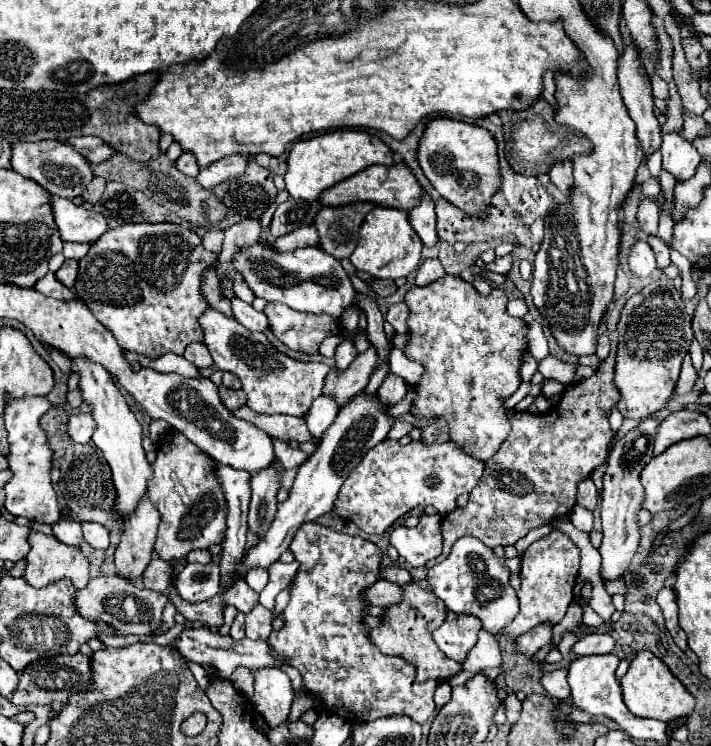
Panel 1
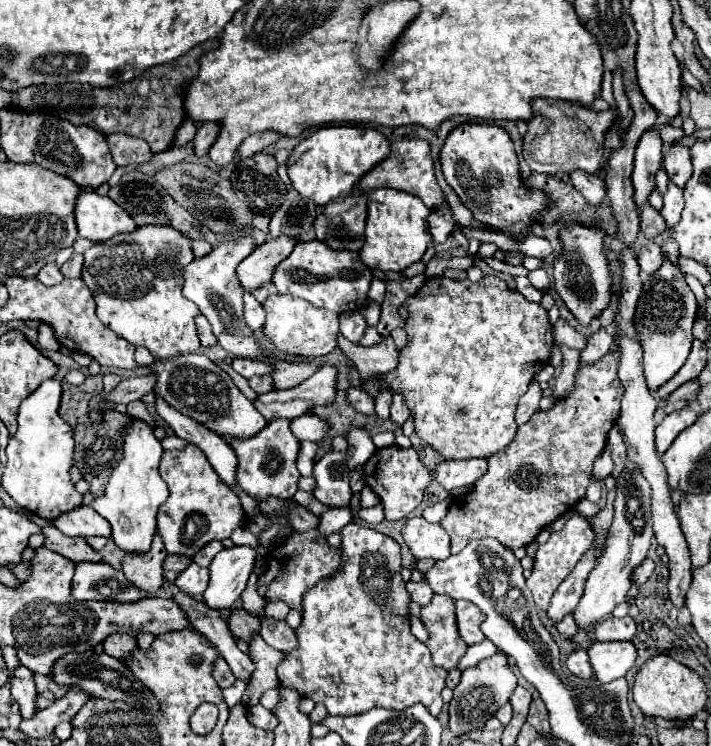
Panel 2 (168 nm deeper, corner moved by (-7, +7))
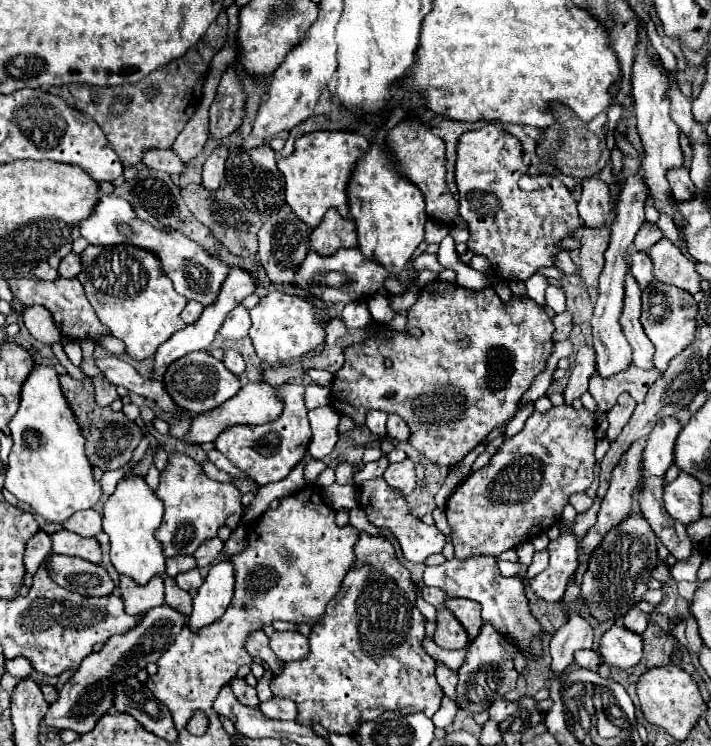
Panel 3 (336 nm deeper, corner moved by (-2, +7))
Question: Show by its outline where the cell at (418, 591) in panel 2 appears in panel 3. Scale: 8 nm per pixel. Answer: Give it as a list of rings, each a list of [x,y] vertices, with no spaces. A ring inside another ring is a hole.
[[[424,586],[422,588],[422,598],[426,602],[434,604],[434,606],[438,606],[438,604],[442,604],[446,600],[446,596],[444,596],[444,592],[440,588],[430,588],[430,586]]]

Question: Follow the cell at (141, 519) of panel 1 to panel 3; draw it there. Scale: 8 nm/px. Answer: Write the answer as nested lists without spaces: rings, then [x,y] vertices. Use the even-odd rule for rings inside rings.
[[[120,576],[120,596],[124,600],[126,612],[130,616],[140,616],[148,608],[164,604],[162,578],[154,576],[146,586],[140,586],[132,578],[128,578],[128,576]]]

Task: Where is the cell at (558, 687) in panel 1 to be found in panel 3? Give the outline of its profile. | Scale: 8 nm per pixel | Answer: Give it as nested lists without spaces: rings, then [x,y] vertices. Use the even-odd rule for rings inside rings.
[[[580,650],[580,652],[574,654],[574,658],[576,658],[576,664],[580,668],[598,670],[598,666],[600,666],[600,656],[594,650]]]

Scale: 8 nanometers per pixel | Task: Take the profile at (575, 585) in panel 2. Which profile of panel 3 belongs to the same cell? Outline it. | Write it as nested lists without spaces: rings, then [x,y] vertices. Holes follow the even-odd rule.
[[[642,442],[632,444],[632,448],[628,448],[628,452],[624,452],[620,464],[618,464],[618,466],[614,468],[614,472],[612,472],[610,488],[608,488],[608,492],[606,492],[606,496],[604,496],[604,500],[602,500],[600,512],[598,512],[598,522],[596,522],[596,524],[588,530],[588,534],[578,542],[578,548],[580,548],[580,554],[578,554],[578,558],[580,558],[580,568],[576,570],[576,584],[580,584],[580,580],[582,580],[584,572],[586,572],[586,564],[588,564],[588,556],[590,556],[590,552],[600,544],[600,540],[604,538],[604,534],[606,534],[610,528],[618,526],[618,524],[628,516],[628,512],[630,512],[630,508],[632,508],[632,494],[634,494],[634,488],[640,484],[642,450],[644,450]]]

